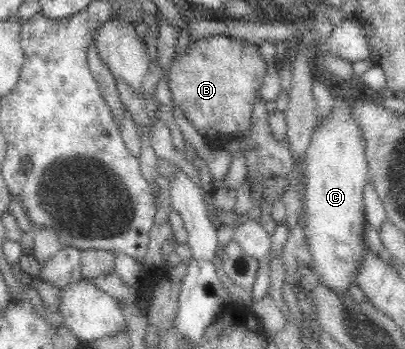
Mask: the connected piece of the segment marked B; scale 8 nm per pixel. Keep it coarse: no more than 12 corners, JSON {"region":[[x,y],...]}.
{"region":[[215,34],[169,68],[171,100],[204,140],[249,132],[267,63]]}

